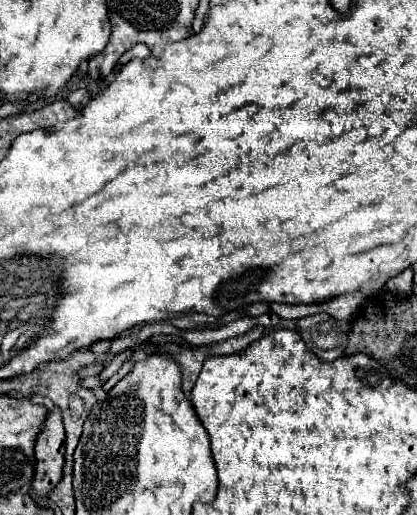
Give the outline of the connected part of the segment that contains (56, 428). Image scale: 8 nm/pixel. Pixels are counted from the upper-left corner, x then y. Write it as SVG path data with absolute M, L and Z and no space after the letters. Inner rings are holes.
M54 408L48 418L44 430L38 434L36 442L36 472L32 488L38 496L48 496L56 484L62 480L64 468L64 426L60 410Z

